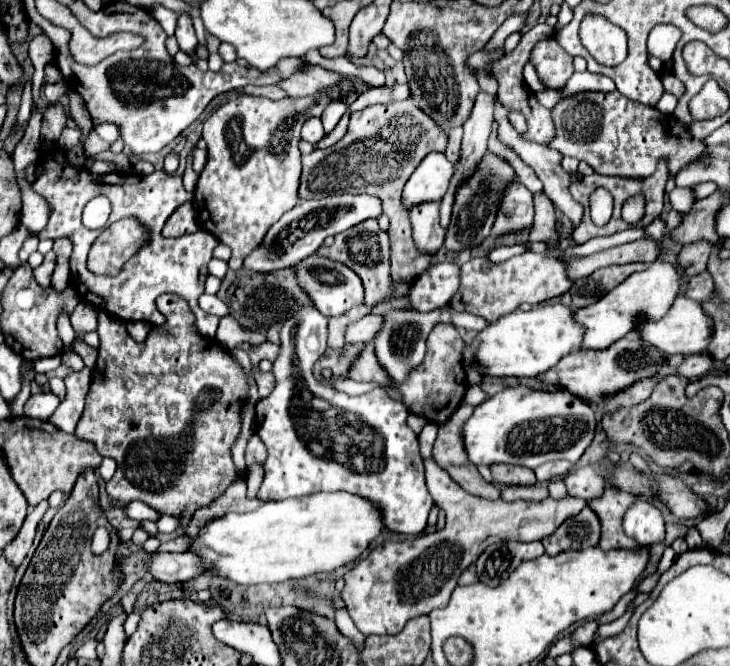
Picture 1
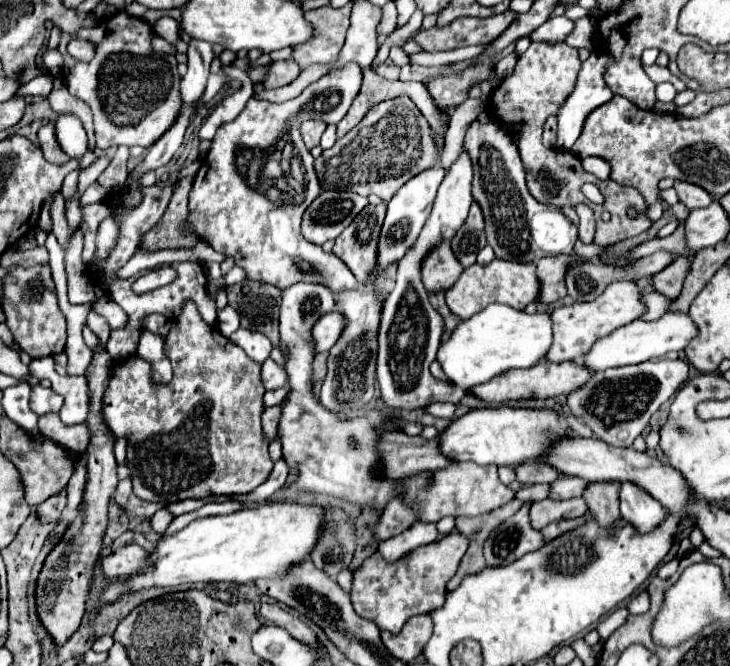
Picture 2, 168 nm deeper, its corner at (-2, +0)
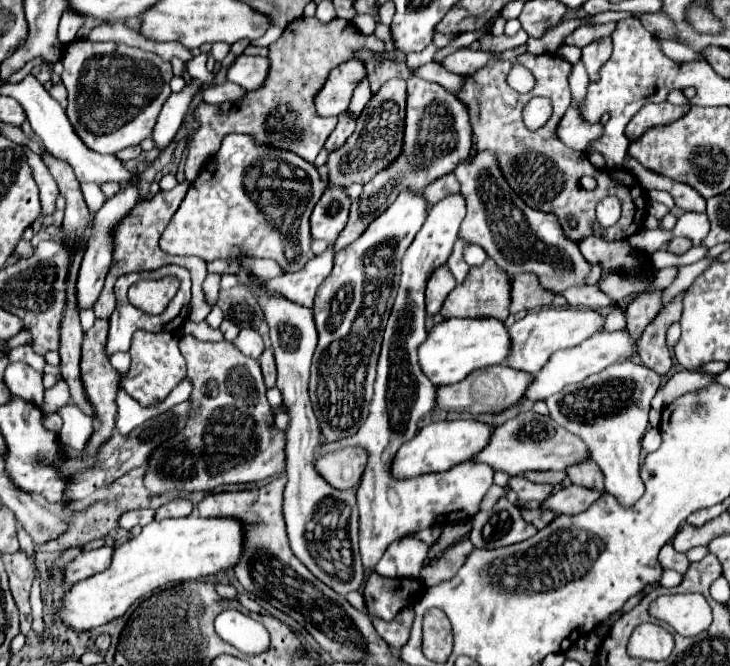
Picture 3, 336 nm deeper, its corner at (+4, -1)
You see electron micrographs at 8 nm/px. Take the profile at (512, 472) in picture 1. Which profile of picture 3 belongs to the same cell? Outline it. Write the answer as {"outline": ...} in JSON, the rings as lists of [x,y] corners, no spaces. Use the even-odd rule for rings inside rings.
{"outline":[[[527,471],[523,475],[533,483],[549,483],[549,485],[559,485],[567,477],[565,471]]]}

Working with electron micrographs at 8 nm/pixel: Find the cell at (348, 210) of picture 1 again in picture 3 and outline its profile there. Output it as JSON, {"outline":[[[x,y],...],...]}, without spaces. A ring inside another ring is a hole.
{"outline":[[[327,187],[323,197],[313,209],[311,215],[311,235],[313,239],[323,239],[327,243],[335,243],[339,233],[343,231],[349,217],[349,195],[339,187]]]}

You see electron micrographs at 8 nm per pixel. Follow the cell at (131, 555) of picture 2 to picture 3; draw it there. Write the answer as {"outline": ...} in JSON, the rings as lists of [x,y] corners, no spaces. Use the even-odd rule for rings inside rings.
{"outline":[[[109,545],[99,547],[99,549],[83,549],[73,561],[65,563],[63,567],[63,581],[73,585],[81,579],[87,579],[99,571],[103,571],[111,563],[111,553],[113,549]]]}

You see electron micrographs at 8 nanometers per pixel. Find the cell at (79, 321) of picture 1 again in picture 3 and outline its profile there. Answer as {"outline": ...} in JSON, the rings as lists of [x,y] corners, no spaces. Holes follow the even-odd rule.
{"outline":[[[97,319],[95,325],[85,333],[83,337],[83,357],[81,357],[81,379],[87,391],[89,401],[95,407],[95,431],[91,435],[91,441],[87,445],[87,451],[95,453],[99,445],[111,437],[111,431],[115,427],[115,417],[117,417],[117,387],[119,387],[119,371],[109,363],[109,357],[105,353],[105,343],[107,343],[107,331],[109,331],[109,321],[107,319]]]}

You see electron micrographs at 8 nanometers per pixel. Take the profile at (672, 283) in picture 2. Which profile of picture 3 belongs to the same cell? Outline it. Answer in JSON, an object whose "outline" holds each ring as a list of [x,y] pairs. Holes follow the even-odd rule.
{"outline":[[[649,293],[649,295],[639,295],[635,297],[627,307],[625,307],[625,321],[627,321],[627,331],[631,331],[631,335],[635,335],[635,339],[645,331],[647,323],[651,323],[651,319],[655,319],[657,309],[659,309],[659,295],[657,293]]]}

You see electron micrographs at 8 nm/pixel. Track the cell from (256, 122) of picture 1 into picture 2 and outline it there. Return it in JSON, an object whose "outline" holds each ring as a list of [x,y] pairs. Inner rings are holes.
{"outline":[[[349,64],[343,70],[329,72],[321,80],[309,84],[297,98],[283,104],[273,104],[251,96],[243,112],[235,120],[219,126],[211,142],[211,150],[195,176],[193,190],[189,196],[187,220],[193,224],[193,230],[201,240],[211,244],[217,252],[233,256],[235,264],[245,270],[249,280],[267,282],[279,288],[289,288],[297,282],[313,282],[329,286],[333,294],[339,294],[341,290],[359,288],[351,270],[335,254],[323,252],[321,246],[309,244],[299,234],[299,224],[305,208],[321,194],[321,186],[313,170],[313,156],[309,154],[301,138],[299,130],[301,122],[305,120],[321,120],[325,124],[341,122],[353,98],[359,94],[359,86],[361,86],[361,68],[357,64]]]}

